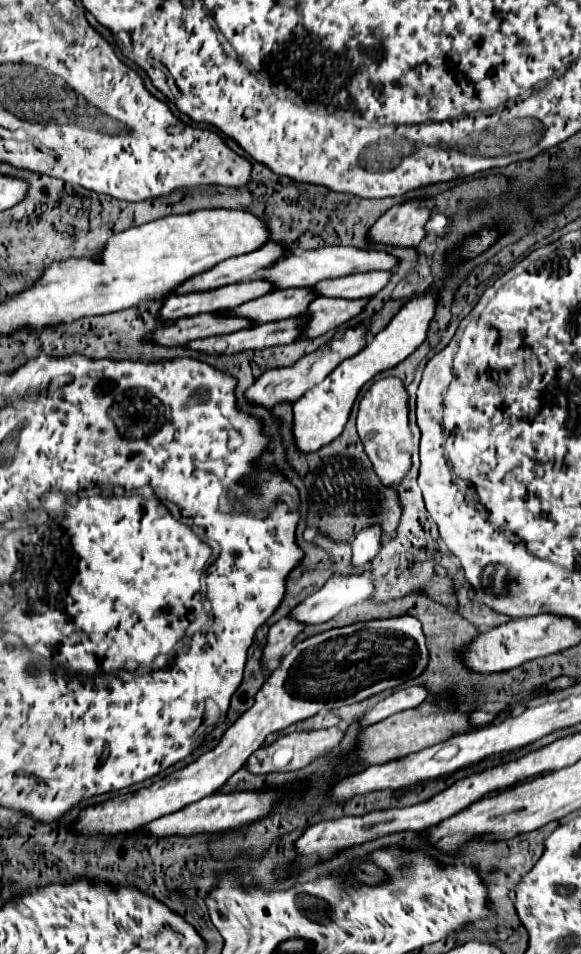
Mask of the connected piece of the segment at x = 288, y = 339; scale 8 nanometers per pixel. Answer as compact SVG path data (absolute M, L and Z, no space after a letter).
M302 317L266 323L252 329L240 329L228 335L198 339L188 343L188 349L202 351L208 355L230 355L230 353L242 353L242 351L256 351L276 345L288 345L294 343L302 331Z

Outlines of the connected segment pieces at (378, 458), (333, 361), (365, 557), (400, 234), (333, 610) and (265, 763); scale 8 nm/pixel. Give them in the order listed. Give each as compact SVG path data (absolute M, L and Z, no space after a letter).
M388 377L376 381L358 409L358 435L384 485L396 487L412 465L412 433L408 427L408 393L400 379Z
M358 327L356 333L348 339L346 337L346 331L338 331L334 335L332 341L328 341L324 347L320 347L318 351L310 353L308 357L302 357L296 365L292 367L280 367L280 369L270 369L268 373L264 373L248 391L246 391L246 399L260 405L260 407L266 407L266 409L272 409L280 403L296 403L308 389L312 389L314 385L318 385L324 377L328 377L328 373L344 359L352 357L354 353L358 353L362 347L364 347L364 341L366 341L366 329L364 327Z
M372 525L372 527L366 527L362 529L356 539L352 541L352 561L350 565L352 567L360 567L368 561L372 561L380 549L380 527L378 525Z
M406 201L384 213L368 231L368 241L392 247L416 247L424 237L428 209L418 209L418 201Z
M370 573L332 577L318 593L306 597L300 605L296 605L288 617L302 625L324 623L338 615L342 609L366 601L372 589L374 585Z
M330 727L330 729L314 729L314 731L294 731L288 735L278 737L272 745L262 745L256 749L248 761L246 769L254 775L268 775L268 773L284 773L284 771L296 771L306 765L310 765L316 757L332 751L336 745L342 741L342 729L340 727Z

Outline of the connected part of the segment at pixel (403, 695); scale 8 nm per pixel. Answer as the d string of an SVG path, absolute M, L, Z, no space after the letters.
M406 687L406 689L398 689L394 691L390 697L386 697L384 701L376 703L374 707L370 707L364 715L360 715L356 721L366 727L372 725L376 721L382 721L384 717L390 717L394 713L400 713L404 709L414 709L418 707L424 699L428 697L428 691L424 687Z

